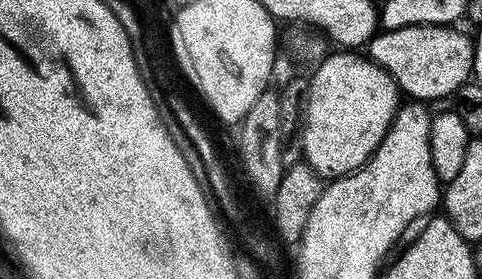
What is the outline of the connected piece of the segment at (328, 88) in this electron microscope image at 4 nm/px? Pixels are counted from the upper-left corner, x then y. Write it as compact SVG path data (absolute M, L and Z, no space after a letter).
M334 51L317 62L310 81L310 98L306 101L306 126L302 129L305 164L312 166L319 177L337 179L365 165L378 149L400 108L400 90L393 79L373 61L354 51Z

